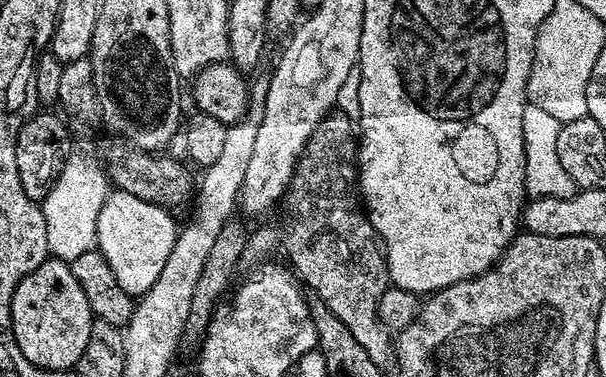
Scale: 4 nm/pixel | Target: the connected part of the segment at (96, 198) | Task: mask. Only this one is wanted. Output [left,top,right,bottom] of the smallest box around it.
[41,154,109,261]

